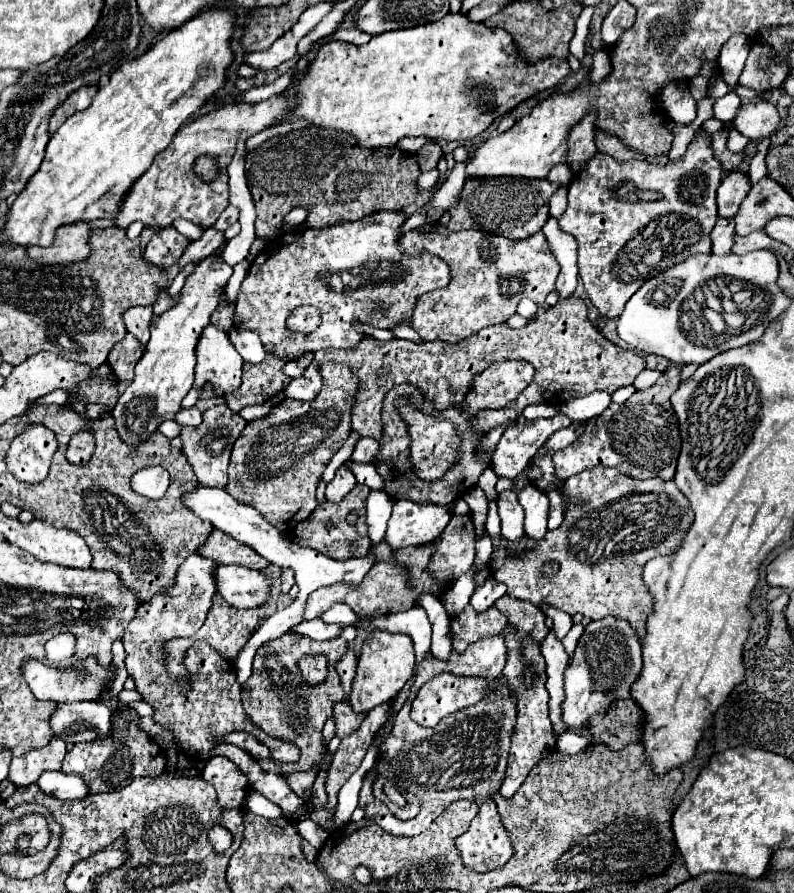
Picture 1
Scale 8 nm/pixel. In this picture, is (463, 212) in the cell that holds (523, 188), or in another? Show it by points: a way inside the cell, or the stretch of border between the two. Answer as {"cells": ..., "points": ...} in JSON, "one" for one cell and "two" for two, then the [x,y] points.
{"cells":"one","points":[[487,188]]}

